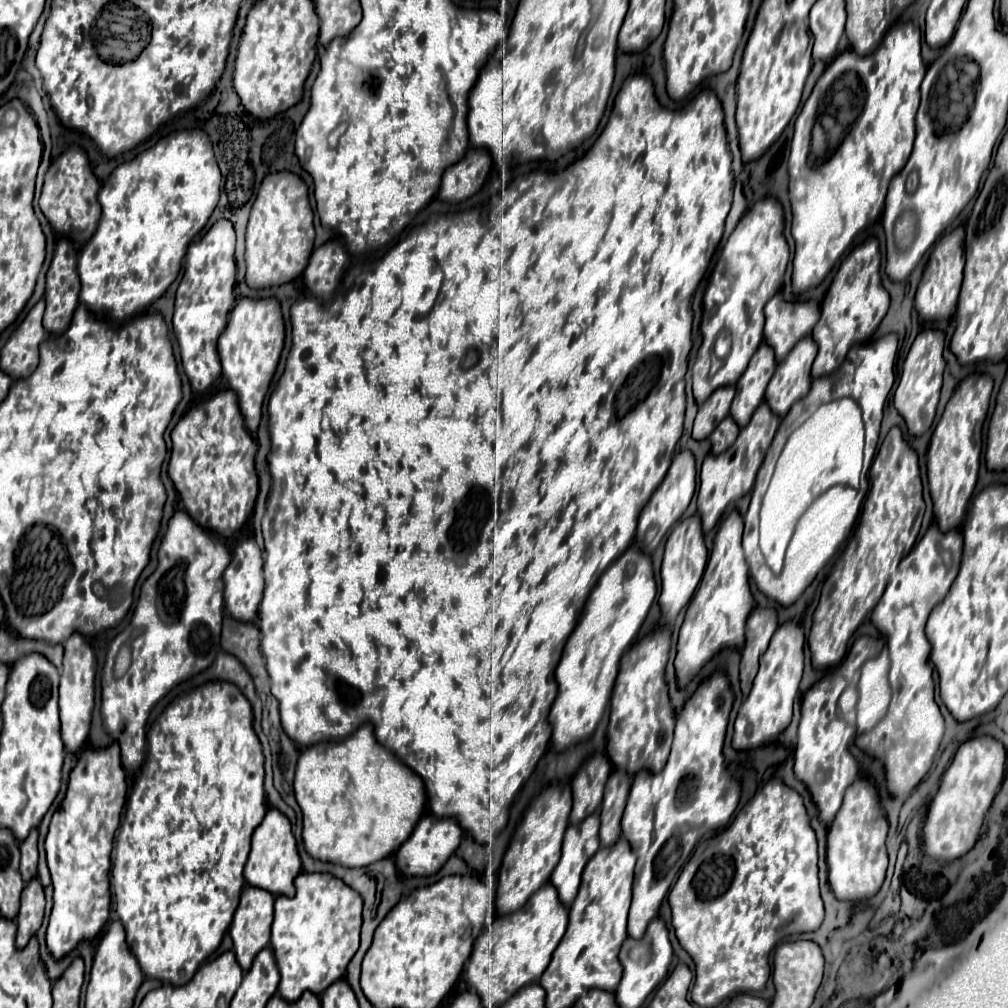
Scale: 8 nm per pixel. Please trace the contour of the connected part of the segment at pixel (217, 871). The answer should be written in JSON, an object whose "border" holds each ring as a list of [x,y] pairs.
{"border":[[[210,682],[196,688],[188,696],[174,700],[148,732],[148,756],[126,802],[126,812],[122,816],[116,834],[116,854],[110,872],[110,884],[116,896],[116,912],[126,930],[126,942],[132,954],[138,958],[140,968],[146,976],[158,980],[164,978],[164,982],[170,982],[172,986],[184,986],[186,982],[192,980],[198,966],[220,946],[222,936],[228,930],[232,916],[238,908],[242,888],[246,884],[242,870],[250,852],[250,836],[260,826],[266,812],[268,812],[268,804],[264,792],[264,754],[262,754],[260,740],[252,728],[252,708],[246,696],[230,682]]]}

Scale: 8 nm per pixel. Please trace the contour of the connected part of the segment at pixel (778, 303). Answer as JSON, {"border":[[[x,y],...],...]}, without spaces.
{"border":[[[776,294],[764,308],[766,328],[764,340],[776,352],[776,362],[782,362],[798,340],[808,336],[820,318],[816,302],[786,302]]]}

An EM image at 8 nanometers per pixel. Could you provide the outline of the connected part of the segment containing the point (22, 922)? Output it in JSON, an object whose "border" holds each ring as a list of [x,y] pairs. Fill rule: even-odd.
{"border":[[[34,878],[32,882],[26,884],[26,888],[22,892],[22,906],[16,916],[18,936],[16,936],[15,943],[18,948],[24,948],[28,944],[28,940],[42,926],[44,908],[46,908],[46,898],[44,898],[42,884],[38,878]]]}

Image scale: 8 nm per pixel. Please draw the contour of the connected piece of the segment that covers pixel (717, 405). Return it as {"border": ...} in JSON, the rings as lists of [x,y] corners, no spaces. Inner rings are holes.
{"border":[[[734,386],[718,388],[698,408],[698,416],[694,420],[694,432],[692,432],[692,438],[694,440],[704,440],[704,438],[708,438],[712,434],[712,430],[728,416],[732,398],[734,398]]]}

